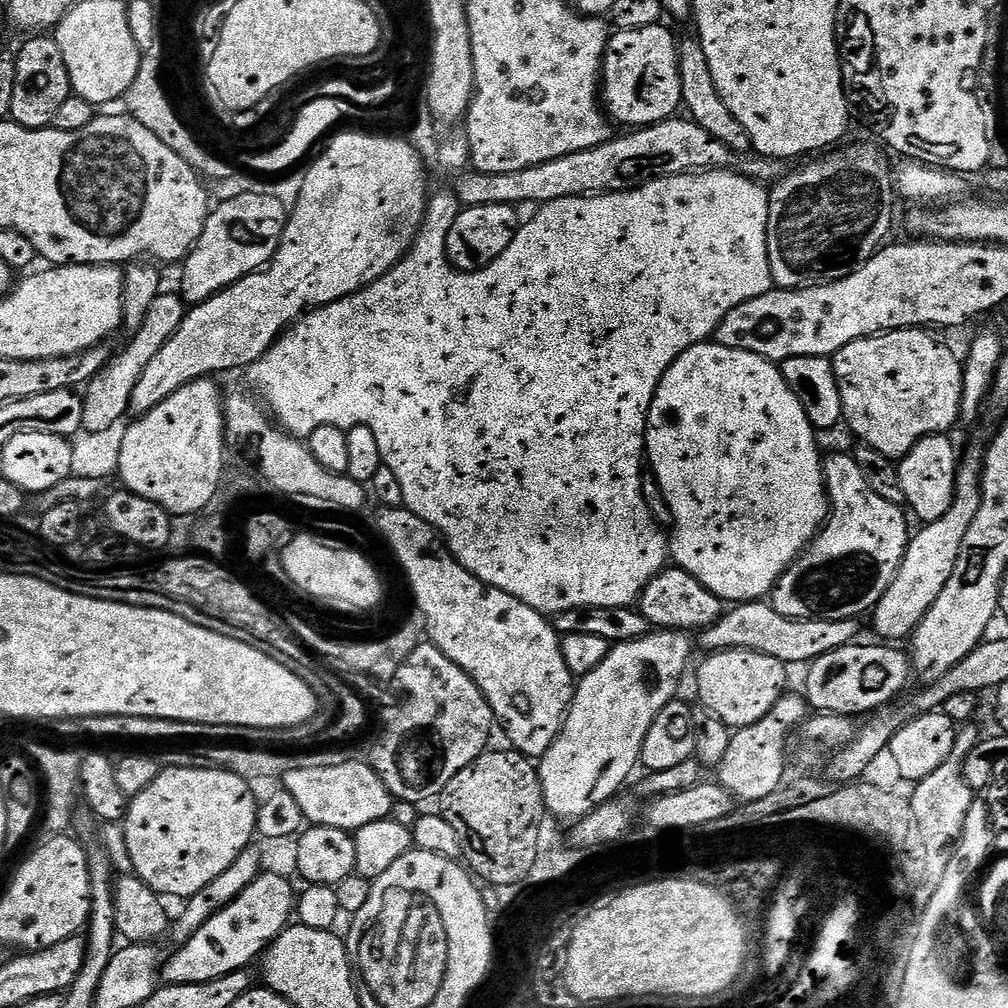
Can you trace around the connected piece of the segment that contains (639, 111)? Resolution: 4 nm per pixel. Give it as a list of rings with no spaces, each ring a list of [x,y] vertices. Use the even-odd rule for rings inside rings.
[[[659,23],[645,28],[625,28],[613,31],[608,37],[602,69],[602,107],[617,125],[657,124],[660,120],[675,117],[681,107],[678,40],[664,27]]]

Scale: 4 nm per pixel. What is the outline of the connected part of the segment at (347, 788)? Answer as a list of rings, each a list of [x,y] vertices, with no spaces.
[[[364,760],[324,768],[294,769],[283,775],[280,782],[286,792],[293,794],[305,821],[311,825],[334,826],[355,832],[372,820],[383,820],[392,813],[394,797],[386,790],[371,763]]]

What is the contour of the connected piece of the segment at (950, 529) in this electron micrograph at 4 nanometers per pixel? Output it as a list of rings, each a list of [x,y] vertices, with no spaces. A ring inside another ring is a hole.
[[[983,447],[972,448],[965,456],[963,453],[956,470],[956,493],[950,502],[950,510],[946,510],[942,518],[924,524],[921,532],[909,539],[908,549],[898,566],[896,577],[870,613],[872,624],[880,635],[877,637],[888,642],[900,642],[896,640],[903,636],[904,639],[911,637],[912,631],[922,622],[926,610],[930,610],[938,594],[942,594],[942,586],[946,586],[950,574],[954,574],[954,562],[958,562],[962,538],[966,538],[966,530],[970,530],[970,522],[974,522],[982,502],[985,455]]]

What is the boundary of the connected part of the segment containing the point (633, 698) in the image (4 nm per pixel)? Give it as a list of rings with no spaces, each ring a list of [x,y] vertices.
[[[680,630],[649,631],[647,636],[609,647],[608,657],[602,666],[579,677],[556,741],[538,760],[544,806],[551,815],[553,812],[560,820],[576,822],[623,789],[620,787],[627,782],[628,775],[640,764],[642,742],[654,718],[677,695],[680,675],[692,656],[692,644],[684,636],[687,635]]]

